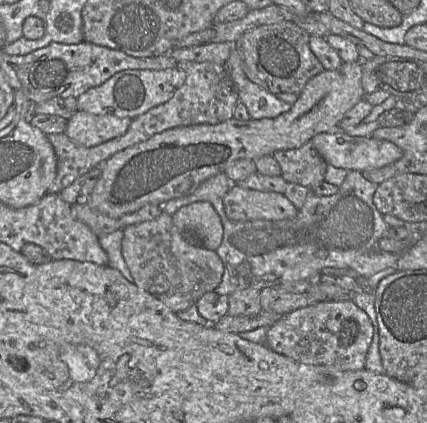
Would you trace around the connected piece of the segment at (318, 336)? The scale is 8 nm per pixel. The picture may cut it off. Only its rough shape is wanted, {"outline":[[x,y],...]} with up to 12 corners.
{"outline":[[352,300],[283,316],[266,345],[299,363],[365,368],[373,326]]}

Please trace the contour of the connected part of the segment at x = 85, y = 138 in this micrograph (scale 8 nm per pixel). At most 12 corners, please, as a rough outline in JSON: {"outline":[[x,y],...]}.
{"outline":[[75,111],[64,133],[93,147],[124,135],[129,117]]}

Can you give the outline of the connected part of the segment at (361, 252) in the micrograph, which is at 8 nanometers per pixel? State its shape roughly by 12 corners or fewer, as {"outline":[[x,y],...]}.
{"outline":[[349,171],[295,218],[232,221],[220,173],[165,202],[212,204],[224,230],[215,292],[366,278],[396,267],[378,185]]}

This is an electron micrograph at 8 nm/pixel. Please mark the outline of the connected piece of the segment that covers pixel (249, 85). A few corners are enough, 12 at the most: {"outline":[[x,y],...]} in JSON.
{"outline":[[235,74],[237,92],[252,120],[289,111],[297,94],[271,94]]}

